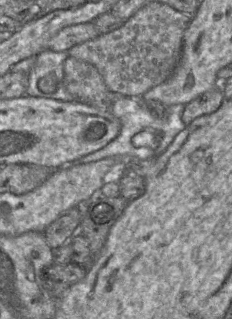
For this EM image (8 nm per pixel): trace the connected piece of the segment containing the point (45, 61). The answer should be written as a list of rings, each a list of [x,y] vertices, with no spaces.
[[[44,50],[36,56],[35,65],[29,73],[29,84],[26,94],[36,94],[40,98],[53,98],[53,93],[44,93],[38,87],[38,82],[44,76],[55,73],[57,87],[61,86],[64,75],[64,63],[70,57],[68,52],[53,52]]]

